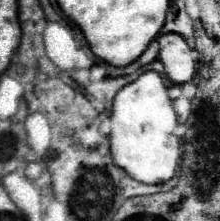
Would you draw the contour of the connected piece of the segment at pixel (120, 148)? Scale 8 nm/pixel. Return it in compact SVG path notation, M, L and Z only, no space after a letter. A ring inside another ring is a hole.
M147 71L133 83L125 85L113 101L111 111L111 157L115 165L127 171L129 177L141 183L167 183L175 171L181 155L181 143L175 137L177 117L173 101L159 73Z

